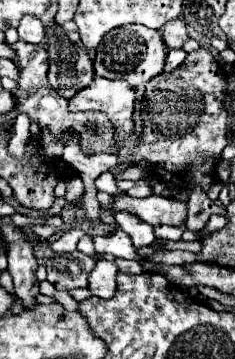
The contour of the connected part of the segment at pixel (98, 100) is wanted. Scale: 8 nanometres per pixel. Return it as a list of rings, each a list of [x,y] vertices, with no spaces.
[[[94,77],[94,81],[80,89],[70,99],[72,111],[104,111],[116,127],[116,145],[122,147],[132,137],[132,107],[136,93],[126,81],[108,81]]]

